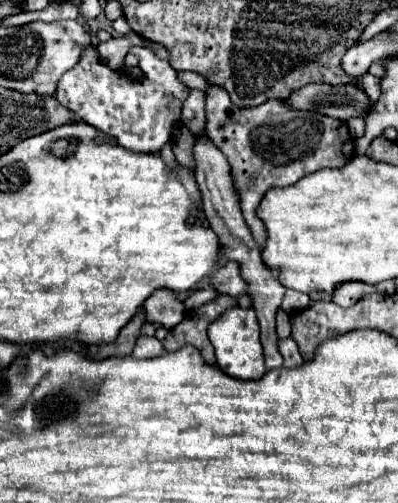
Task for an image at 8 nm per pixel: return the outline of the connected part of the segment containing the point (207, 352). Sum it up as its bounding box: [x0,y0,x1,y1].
[163,295,237,365]

